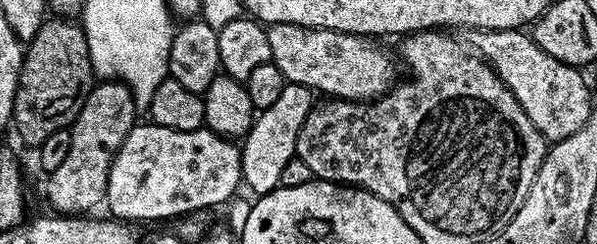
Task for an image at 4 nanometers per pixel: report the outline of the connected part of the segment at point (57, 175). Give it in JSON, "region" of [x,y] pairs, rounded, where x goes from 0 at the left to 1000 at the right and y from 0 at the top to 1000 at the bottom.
{"region":[[[168,328],[159,340],[144,393],[144,426],[137,426],[137,459],[131,459],[127,496],[121,504],[117,537],[117,615],[111,635],[111,656],[97,676],[90,701],[79,717],[80,734],[80,828],[89,844],[89,865],[107,885],[141,885],[161,840],[176,824],[181,787],[181,725],[191,639],[201,615],[203,590],[211,574],[211,557],[221,537],[221,520],[229,512],[231,455],[228,414],[218,377],[218,361],[199,328]]]}

